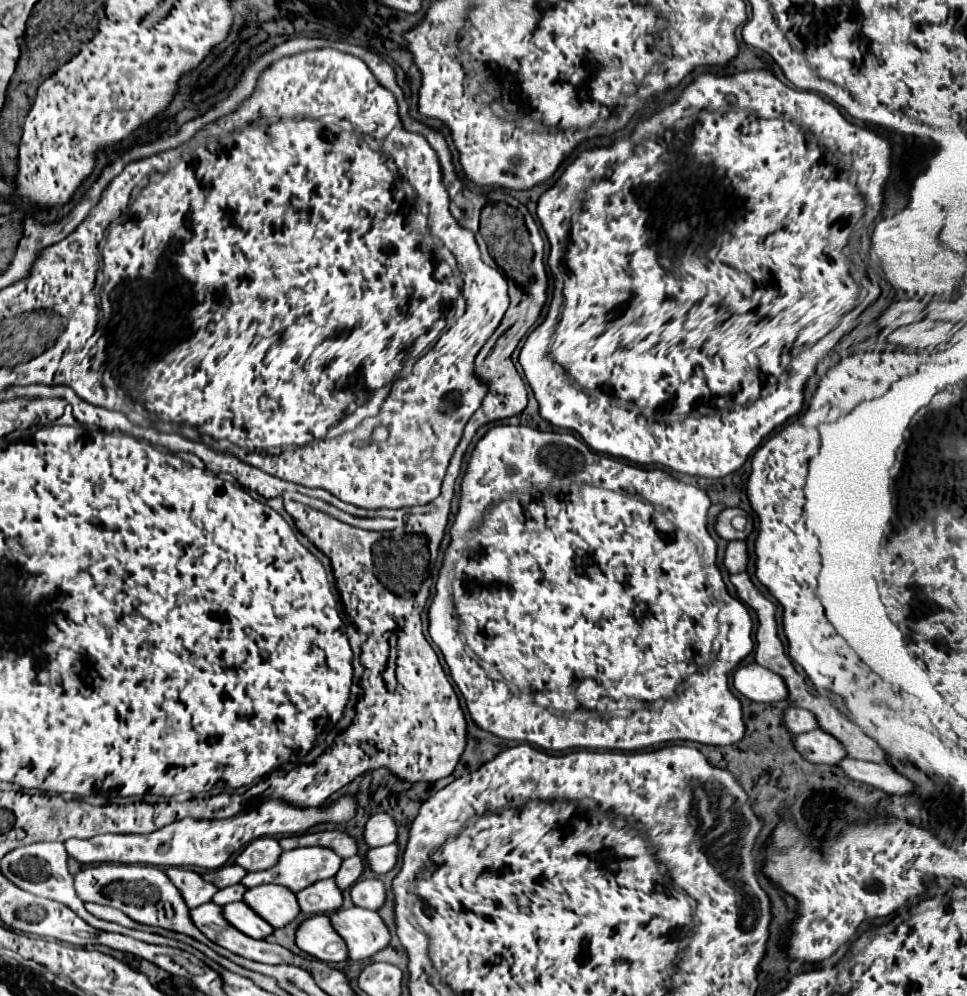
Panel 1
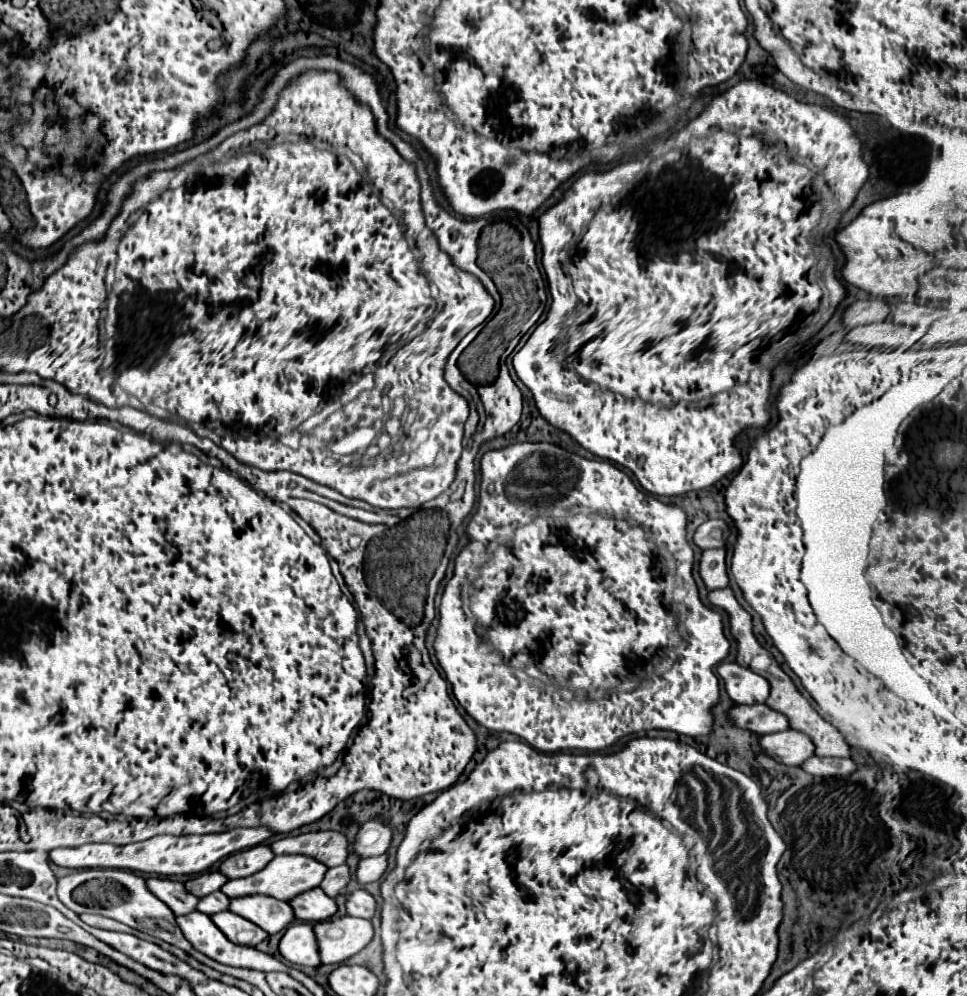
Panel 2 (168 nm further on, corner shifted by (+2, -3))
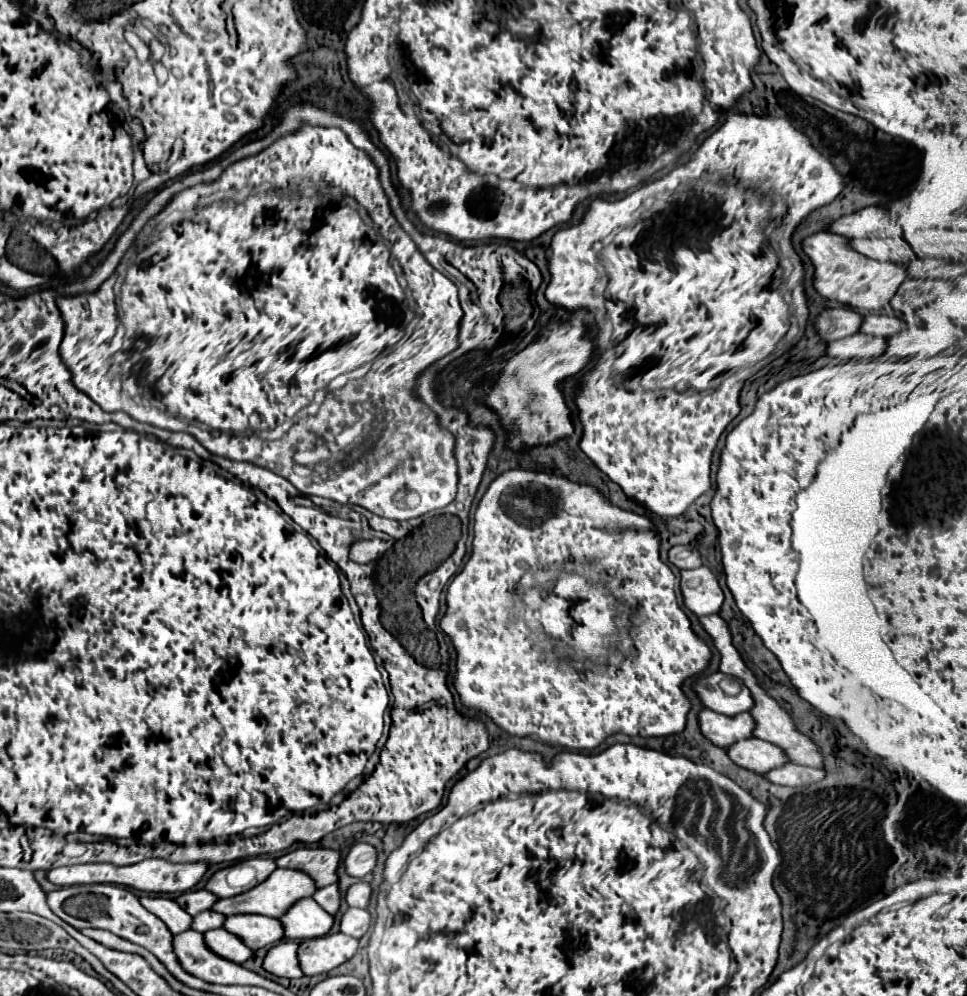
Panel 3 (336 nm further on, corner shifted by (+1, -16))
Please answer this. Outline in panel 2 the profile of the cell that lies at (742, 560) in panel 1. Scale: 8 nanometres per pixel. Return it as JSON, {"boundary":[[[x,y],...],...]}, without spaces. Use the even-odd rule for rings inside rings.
{"boundary":[[[726,549],[704,551],[702,561],[700,561],[700,575],[702,575],[708,591],[728,587],[730,573],[728,573],[728,565],[726,565]]]}

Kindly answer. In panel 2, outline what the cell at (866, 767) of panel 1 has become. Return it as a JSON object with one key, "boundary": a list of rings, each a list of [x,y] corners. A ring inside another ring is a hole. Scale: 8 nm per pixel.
{"boundary":[[[812,757],[802,765],[810,775],[834,777],[834,775],[852,775],[856,773],[856,763],[852,759],[836,759],[836,757]]]}

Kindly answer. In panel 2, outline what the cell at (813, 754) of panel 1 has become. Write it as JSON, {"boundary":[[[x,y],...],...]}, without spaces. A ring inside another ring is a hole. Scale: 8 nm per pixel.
{"boundary":[[[794,729],[762,735],[760,745],[766,755],[774,757],[784,765],[802,765],[806,759],[814,757],[812,739],[808,739],[808,735]]]}

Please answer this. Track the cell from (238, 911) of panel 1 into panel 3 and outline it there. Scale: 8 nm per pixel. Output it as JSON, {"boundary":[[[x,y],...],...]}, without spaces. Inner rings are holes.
{"boundary":[[[217,928],[217,930],[209,930],[203,934],[205,936],[205,946],[215,952],[217,956],[235,962],[235,964],[243,964],[247,958],[251,958],[251,950],[237,940],[237,936],[233,936],[231,932],[227,932],[225,928]]]}

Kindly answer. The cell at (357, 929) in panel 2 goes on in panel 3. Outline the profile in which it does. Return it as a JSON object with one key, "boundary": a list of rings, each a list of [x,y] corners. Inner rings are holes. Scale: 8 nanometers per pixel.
{"boundary":[[[337,932],[299,942],[297,960],[301,964],[303,976],[315,976],[329,972],[339,964],[345,964],[355,952],[357,952],[357,940]]]}

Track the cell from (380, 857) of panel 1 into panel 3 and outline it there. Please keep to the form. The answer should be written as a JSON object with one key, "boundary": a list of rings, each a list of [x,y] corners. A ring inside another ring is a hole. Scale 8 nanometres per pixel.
{"boundary":[[[357,882],[353,886],[349,886],[345,900],[351,908],[367,908],[369,904],[369,896],[371,896],[371,888],[367,882]]]}

